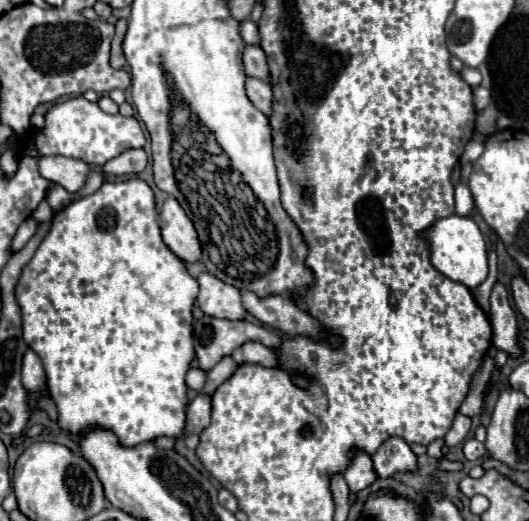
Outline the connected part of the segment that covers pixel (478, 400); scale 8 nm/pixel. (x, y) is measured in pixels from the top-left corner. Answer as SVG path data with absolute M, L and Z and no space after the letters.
M483 357L479 371L473 375L473 381L471 381L469 393L465 397L465 403L459 409L463 415L473 417L473 415L477 415L481 411L481 407L483 407L483 395L485 395L485 383L489 381L491 371L493 371L493 359L491 357Z

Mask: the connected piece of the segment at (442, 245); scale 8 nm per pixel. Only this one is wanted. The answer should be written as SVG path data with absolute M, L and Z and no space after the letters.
M457 213L437 219L429 229L423 231L423 237L429 243L429 259L431 265L441 271L445 277L467 285L469 289L477 289L487 277L487 245L471 217L461 217Z

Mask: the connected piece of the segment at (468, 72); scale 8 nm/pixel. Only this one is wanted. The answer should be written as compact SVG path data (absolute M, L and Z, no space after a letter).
M465 67L465 69L461 71L461 79L463 79L471 89L475 89L475 87L481 85L481 75L479 75L477 69L469 69L469 67Z

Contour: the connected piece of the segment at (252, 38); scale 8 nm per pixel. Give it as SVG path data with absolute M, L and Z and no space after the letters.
M245 19L239 23L239 33L243 37L245 43L259 43L259 31L257 31L257 25L251 21L251 19Z

